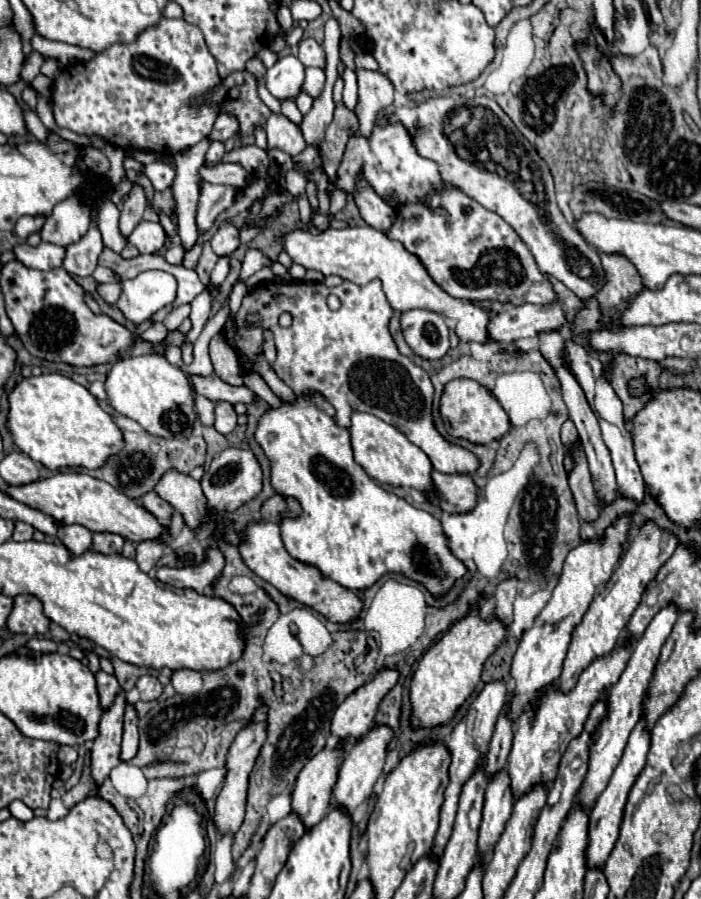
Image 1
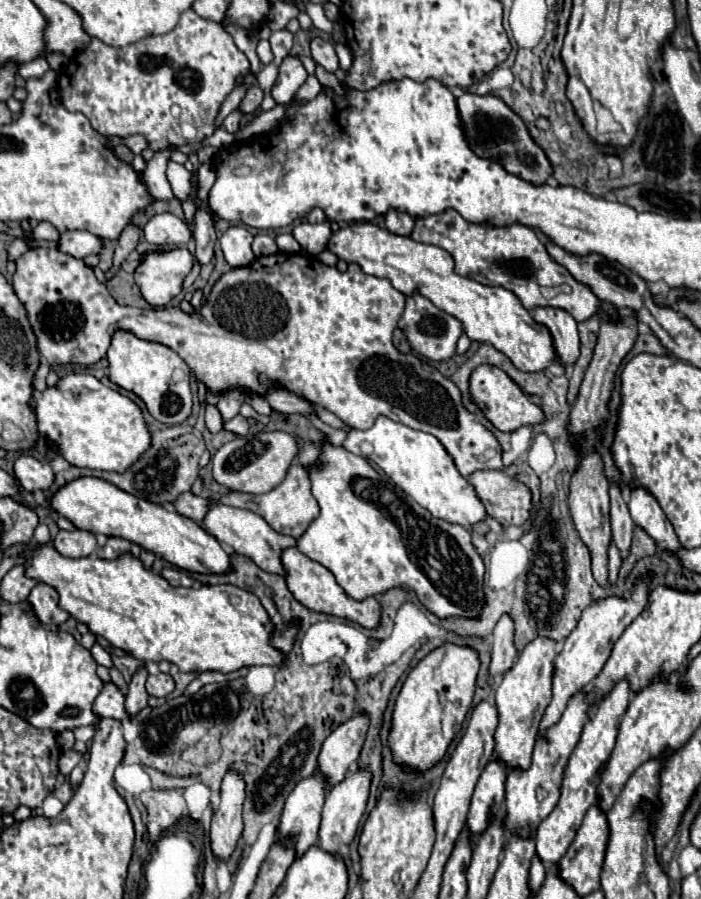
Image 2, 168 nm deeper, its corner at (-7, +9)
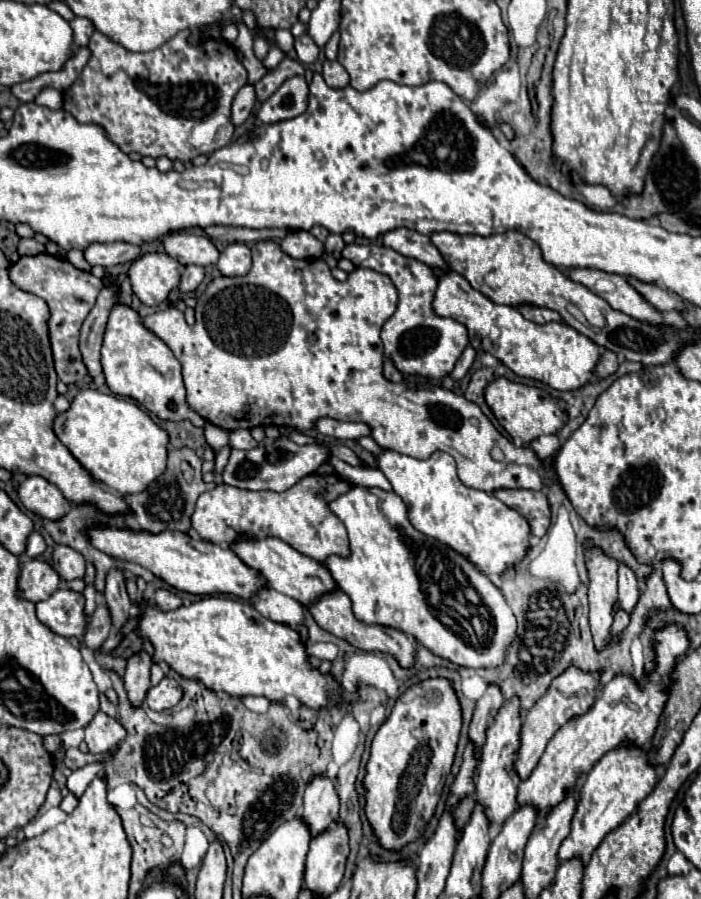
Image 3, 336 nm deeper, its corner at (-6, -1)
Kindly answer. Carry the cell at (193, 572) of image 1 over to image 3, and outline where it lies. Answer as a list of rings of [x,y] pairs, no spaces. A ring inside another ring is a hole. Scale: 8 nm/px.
[[[160,588],[160,590],[156,590],[156,604],[160,610],[176,610],[178,606],[182,606],[182,598],[170,590]]]

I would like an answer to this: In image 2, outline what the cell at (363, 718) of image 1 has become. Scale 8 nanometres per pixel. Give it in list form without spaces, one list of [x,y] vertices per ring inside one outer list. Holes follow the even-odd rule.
[[[355,714],[353,718],[337,726],[323,742],[317,756],[317,772],[325,778],[327,790],[343,782],[349,768],[357,762],[367,734],[367,726],[369,718],[365,714]]]

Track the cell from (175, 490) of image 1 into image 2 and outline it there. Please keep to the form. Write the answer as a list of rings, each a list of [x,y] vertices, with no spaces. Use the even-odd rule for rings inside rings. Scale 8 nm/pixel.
[[[213,504],[207,512],[207,516],[203,518],[203,526],[207,528],[209,534],[213,534],[219,542],[231,546],[237,554],[251,558],[261,570],[271,572],[271,574],[279,574],[285,576],[285,568],[281,564],[281,554],[291,548],[297,546],[297,540],[291,536],[283,536],[277,534],[259,514],[251,512],[251,510],[241,510],[241,508],[233,508],[233,506],[223,506],[223,504]]]

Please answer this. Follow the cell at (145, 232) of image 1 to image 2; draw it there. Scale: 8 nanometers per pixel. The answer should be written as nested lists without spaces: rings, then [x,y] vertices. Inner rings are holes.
[[[157,214],[153,216],[145,226],[145,238],[147,242],[167,248],[167,246],[185,246],[193,238],[189,226],[185,220],[173,216],[173,214]]]

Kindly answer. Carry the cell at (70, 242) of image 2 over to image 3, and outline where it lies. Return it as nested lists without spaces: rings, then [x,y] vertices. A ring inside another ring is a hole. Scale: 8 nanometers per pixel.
[[[112,242],[112,244],[90,244],[84,250],[84,258],[90,266],[116,266],[122,262],[132,262],[138,258],[140,248],[126,242]]]

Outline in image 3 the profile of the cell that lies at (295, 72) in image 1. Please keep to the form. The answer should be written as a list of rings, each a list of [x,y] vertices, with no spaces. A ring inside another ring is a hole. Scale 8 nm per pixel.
[[[304,76],[288,78],[258,110],[258,120],[264,124],[274,124],[290,120],[306,110],[308,104],[308,84]]]

